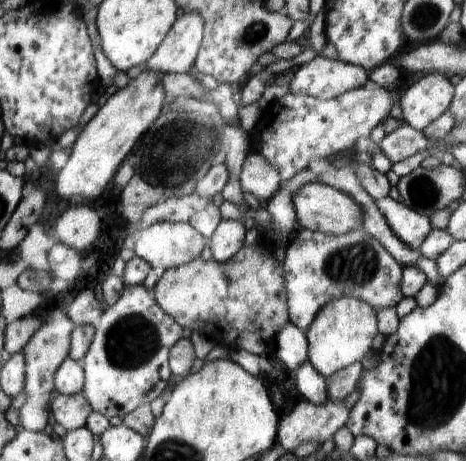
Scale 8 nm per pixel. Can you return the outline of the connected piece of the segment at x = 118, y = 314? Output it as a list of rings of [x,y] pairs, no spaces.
[[[124,283],[120,298],[103,311],[94,327],[90,348],[80,361],[84,372],[83,394],[93,412],[108,419],[115,416],[124,419],[144,402],[150,405],[156,396],[164,394],[171,370],[168,352],[183,338],[182,328],[157,304],[152,291],[144,285]]]

